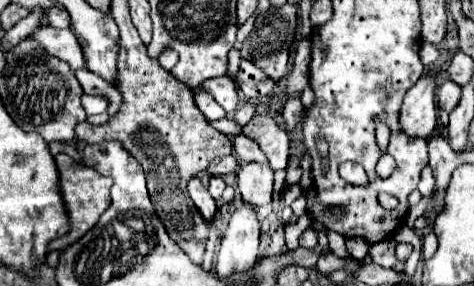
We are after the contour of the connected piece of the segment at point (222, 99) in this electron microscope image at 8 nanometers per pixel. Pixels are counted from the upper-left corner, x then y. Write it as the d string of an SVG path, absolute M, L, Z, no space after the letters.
M216 77L202 83L202 89L208 91L214 101L226 109L226 113L234 113L238 105L238 93L234 89L234 81L230 77Z

